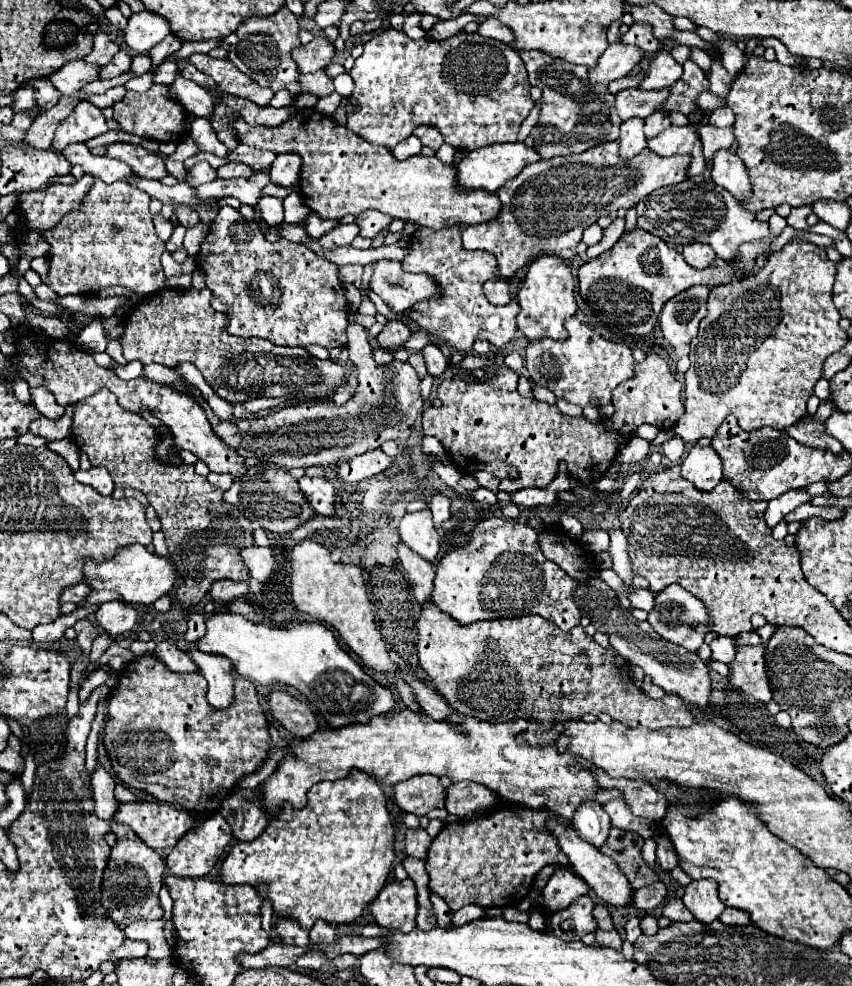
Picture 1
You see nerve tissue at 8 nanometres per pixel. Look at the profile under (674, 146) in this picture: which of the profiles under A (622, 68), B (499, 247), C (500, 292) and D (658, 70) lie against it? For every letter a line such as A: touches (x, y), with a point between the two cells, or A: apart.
A: apart
B: touches (673, 155)
C: apart
D: apart

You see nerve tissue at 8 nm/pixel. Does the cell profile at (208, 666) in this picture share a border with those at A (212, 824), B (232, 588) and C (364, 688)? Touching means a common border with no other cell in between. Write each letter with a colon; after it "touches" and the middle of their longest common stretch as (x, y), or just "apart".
A: apart
B: apart
C: touches (217, 654)

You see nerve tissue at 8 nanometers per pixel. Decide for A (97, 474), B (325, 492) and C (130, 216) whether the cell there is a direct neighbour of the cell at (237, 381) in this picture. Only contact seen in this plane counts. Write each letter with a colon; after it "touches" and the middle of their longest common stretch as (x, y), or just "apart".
A: apart
B: apart
C: touches (152, 293)

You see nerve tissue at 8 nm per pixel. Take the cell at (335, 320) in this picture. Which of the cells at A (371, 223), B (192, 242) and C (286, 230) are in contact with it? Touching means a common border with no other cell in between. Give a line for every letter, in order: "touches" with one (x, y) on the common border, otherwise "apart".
A: apart
B: touches (201, 241)
C: touches (292, 241)

